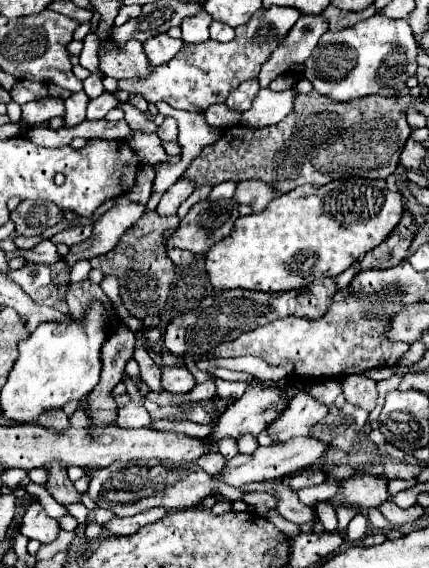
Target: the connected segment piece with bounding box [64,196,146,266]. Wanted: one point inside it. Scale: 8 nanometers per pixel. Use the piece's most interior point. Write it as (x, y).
(107, 231)

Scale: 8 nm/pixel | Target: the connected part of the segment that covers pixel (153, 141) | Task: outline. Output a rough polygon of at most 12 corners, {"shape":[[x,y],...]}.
{"shape":[[132,132],[128,142],[144,164],[176,163],[156,134]]}

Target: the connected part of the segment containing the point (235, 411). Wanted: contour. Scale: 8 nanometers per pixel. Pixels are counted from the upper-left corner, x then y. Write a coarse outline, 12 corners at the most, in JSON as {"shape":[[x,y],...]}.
{"shape":[[248,388],[218,418],[206,444],[258,436],[288,402],[276,388]]}

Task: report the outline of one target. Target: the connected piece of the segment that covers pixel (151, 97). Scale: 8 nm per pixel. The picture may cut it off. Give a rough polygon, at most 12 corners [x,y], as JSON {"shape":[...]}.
{"shape":[[262,8],[234,40],[184,48],[118,88],[204,112],[224,102],[296,24]]}

